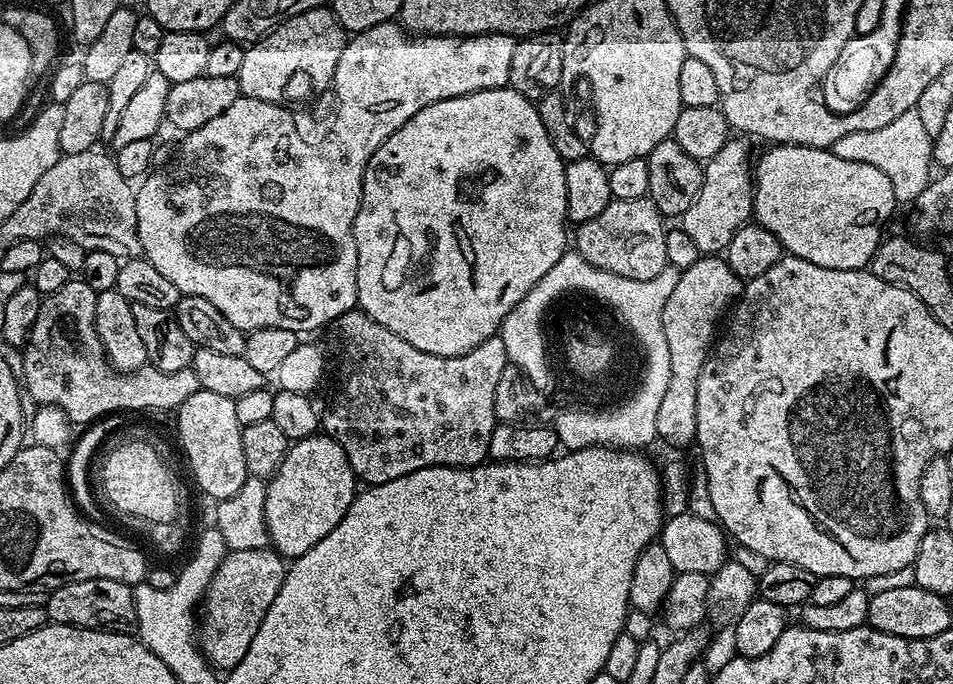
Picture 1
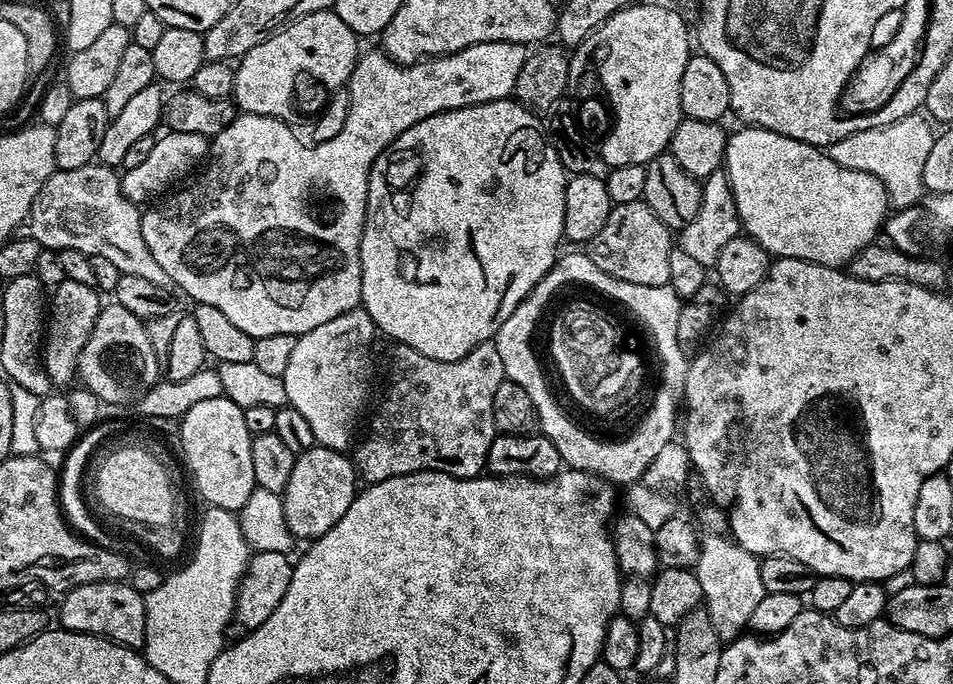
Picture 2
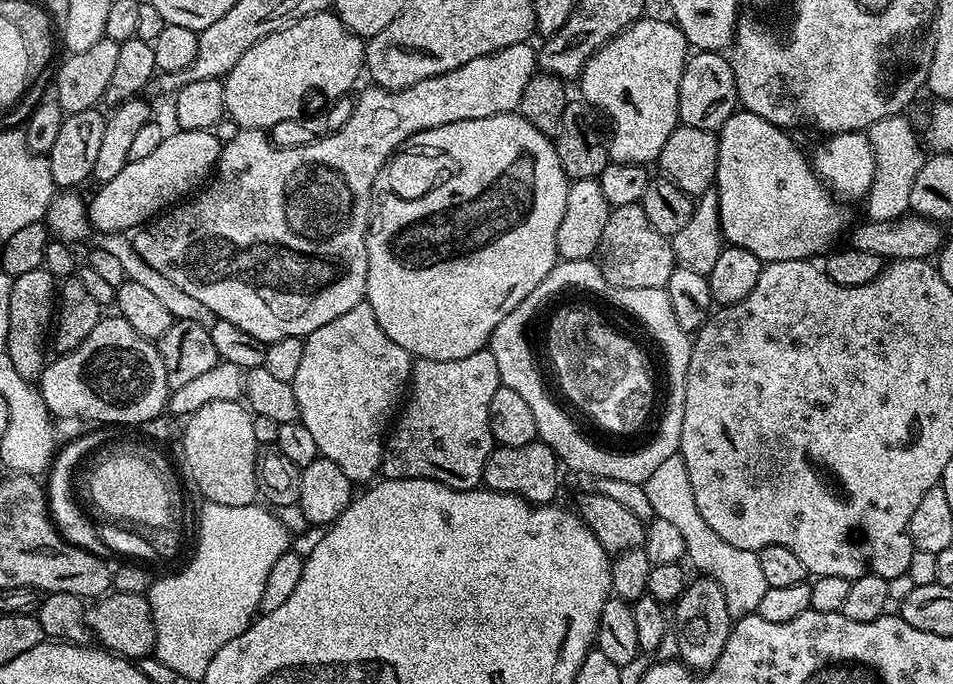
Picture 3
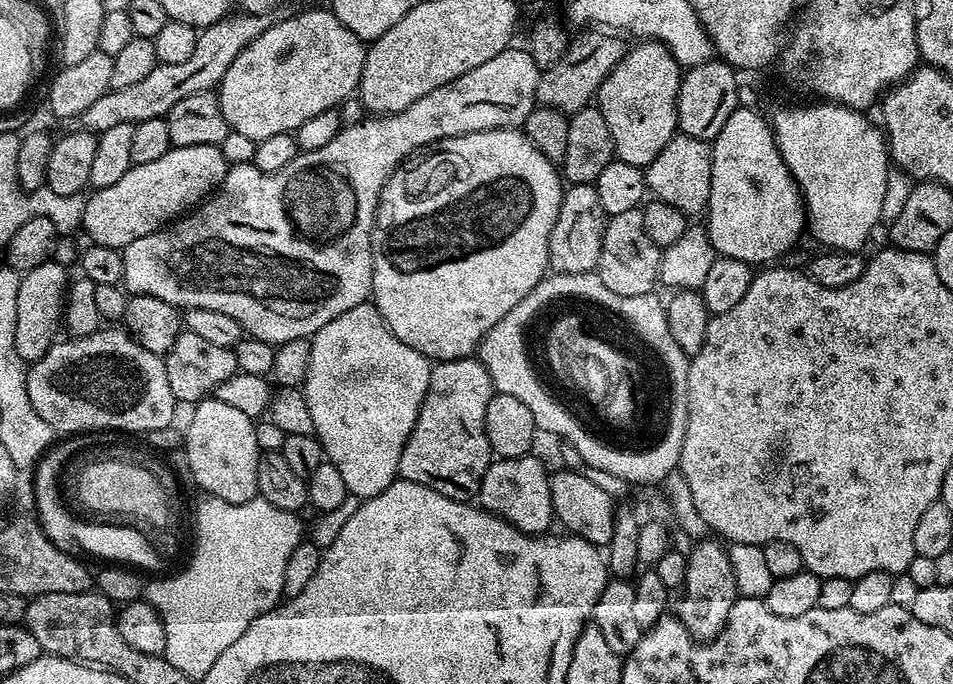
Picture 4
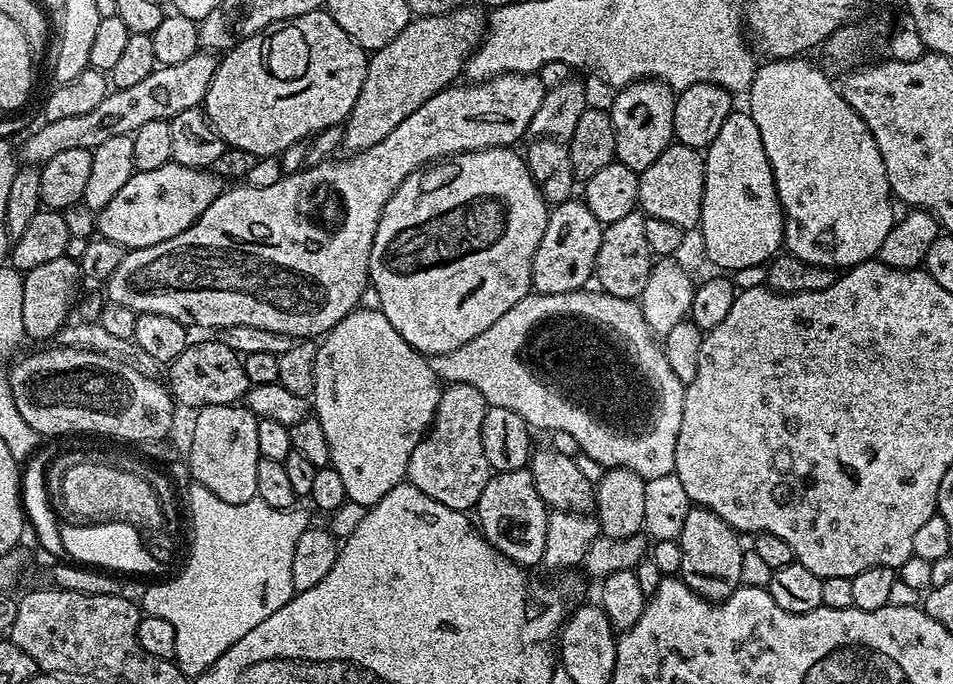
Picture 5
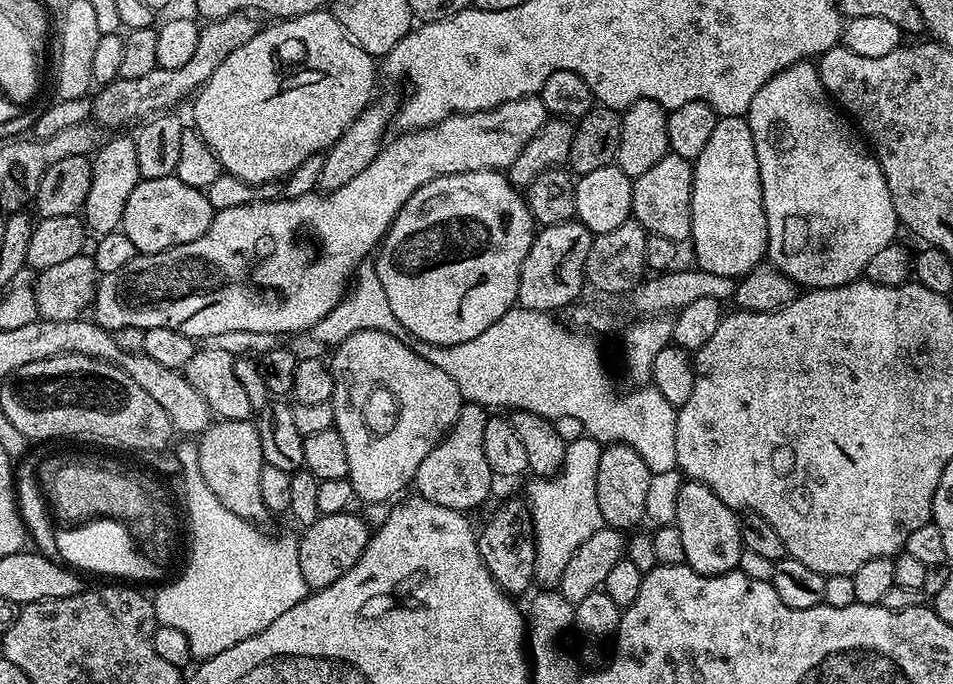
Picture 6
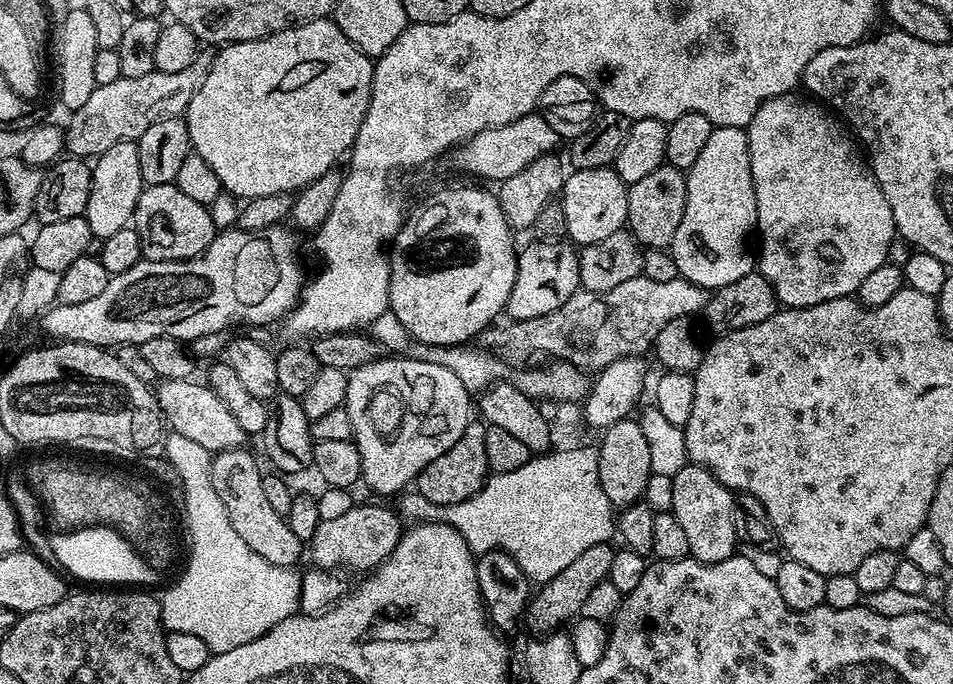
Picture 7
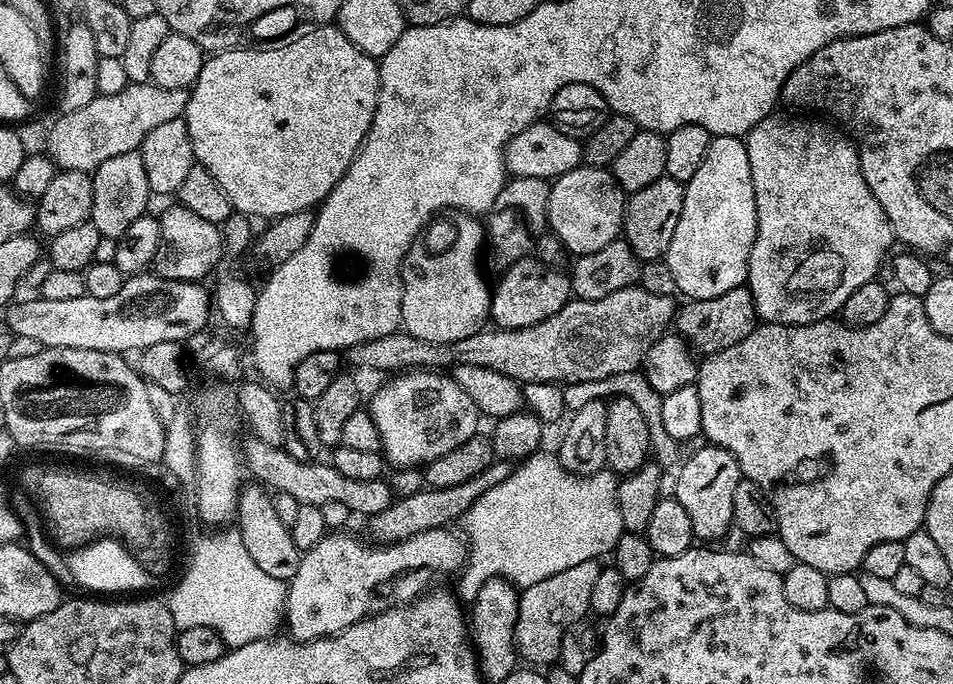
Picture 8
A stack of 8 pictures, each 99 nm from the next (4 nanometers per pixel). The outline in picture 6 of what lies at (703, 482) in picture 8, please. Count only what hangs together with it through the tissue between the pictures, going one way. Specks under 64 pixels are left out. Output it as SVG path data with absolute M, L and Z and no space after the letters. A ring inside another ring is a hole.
M685 479L676 492L676 517L674 523L682 534L682 547L686 549L684 563L699 576L721 576L735 572L740 566L744 543L740 537L740 516L710 486L697 480Z

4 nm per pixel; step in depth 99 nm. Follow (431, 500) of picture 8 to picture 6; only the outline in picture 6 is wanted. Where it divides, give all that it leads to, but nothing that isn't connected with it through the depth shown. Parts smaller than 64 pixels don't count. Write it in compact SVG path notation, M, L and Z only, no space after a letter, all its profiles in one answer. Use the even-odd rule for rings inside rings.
M349 510L320 515L310 527L299 533L301 536L298 536L296 546L298 565L302 568L302 577L305 578L308 589L325 588L338 582L338 578L342 578L342 574L346 574L346 570L350 570L350 566L354 566L358 558L362 558L368 545L370 527L362 517L355 516L354 513L355 511Z

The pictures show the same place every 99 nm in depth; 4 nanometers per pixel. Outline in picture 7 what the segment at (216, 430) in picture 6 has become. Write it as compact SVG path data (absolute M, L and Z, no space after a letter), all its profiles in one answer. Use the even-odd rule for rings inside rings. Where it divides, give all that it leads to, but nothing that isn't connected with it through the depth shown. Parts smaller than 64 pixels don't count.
M247 447L231 448L225 452L217 452L212 458L212 481L214 490L218 490L218 498L222 498L222 506L226 506L226 514L230 518L230 526L238 530L242 542L254 550L254 554L262 554L266 562L274 562L274 566L291 568L300 556L302 542L290 530L287 519L270 507L270 502L262 491L262 469L256 460L247 452Z

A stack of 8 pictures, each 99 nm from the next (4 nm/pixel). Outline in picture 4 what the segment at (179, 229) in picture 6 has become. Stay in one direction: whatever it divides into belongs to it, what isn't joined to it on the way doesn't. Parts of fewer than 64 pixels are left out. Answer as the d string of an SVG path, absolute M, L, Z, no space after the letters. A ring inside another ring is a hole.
M219 145L184 146L171 148L157 161L133 165L130 170L114 182L113 186L97 189L89 195L86 210L83 211L81 229L91 243L100 246L123 249L137 238L154 233L178 217L185 215L210 196L224 181L230 163Z

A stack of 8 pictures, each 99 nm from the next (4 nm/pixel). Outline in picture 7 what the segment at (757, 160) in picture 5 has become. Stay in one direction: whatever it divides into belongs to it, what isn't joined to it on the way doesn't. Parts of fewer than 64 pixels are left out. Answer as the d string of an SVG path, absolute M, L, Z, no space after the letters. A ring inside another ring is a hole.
M734 126L713 127L702 154L698 154L698 162L694 162L694 166L687 169L686 175L686 210L670 245L674 266L680 278L700 287L715 290L730 286L730 282L738 282L738 278L742 278L754 268L753 253L752 256L748 253L748 235L753 235L756 227L756 195L750 170L747 131Z

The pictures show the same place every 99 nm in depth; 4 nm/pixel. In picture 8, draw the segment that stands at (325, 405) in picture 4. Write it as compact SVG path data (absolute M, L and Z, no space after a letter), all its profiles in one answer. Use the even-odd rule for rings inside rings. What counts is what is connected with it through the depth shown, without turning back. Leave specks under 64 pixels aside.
M409 370L385 380L372 396L370 411L374 426L378 426L382 455L389 465L419 469L477 435L476 427L482 423L480 411L451 375L436 370Z

